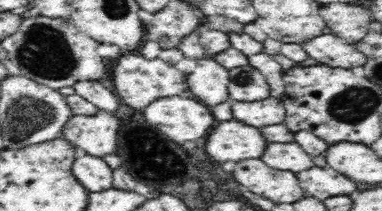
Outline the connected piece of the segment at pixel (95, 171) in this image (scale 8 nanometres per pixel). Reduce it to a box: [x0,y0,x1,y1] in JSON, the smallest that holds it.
[72,153,113,193]

